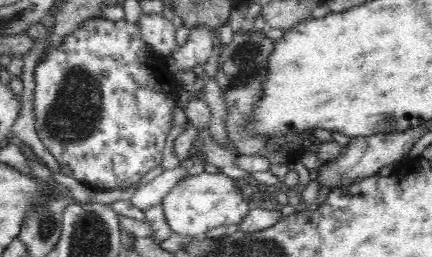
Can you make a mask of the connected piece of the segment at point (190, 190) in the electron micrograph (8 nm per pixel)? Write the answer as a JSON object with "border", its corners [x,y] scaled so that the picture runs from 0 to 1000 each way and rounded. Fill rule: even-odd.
{"border":[[[479,661],[461,681],[438,685],[426,677],[400,735],[380,739],[382,767],[370,794],[377,802],[382,852],[400,903],[419,918],[463,922],[493,883],[556,872],[563,860],[583,794],[563,778],[556,724],[556,708],[512,665]]]}

